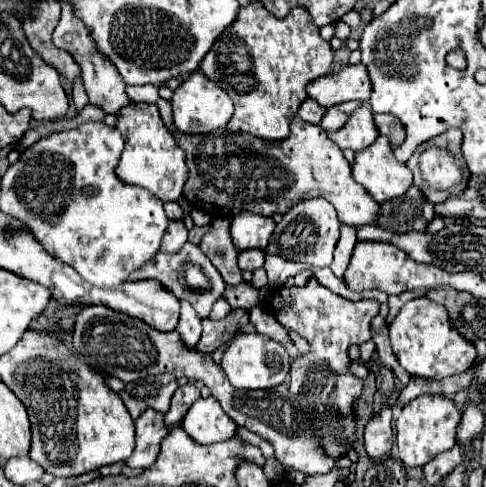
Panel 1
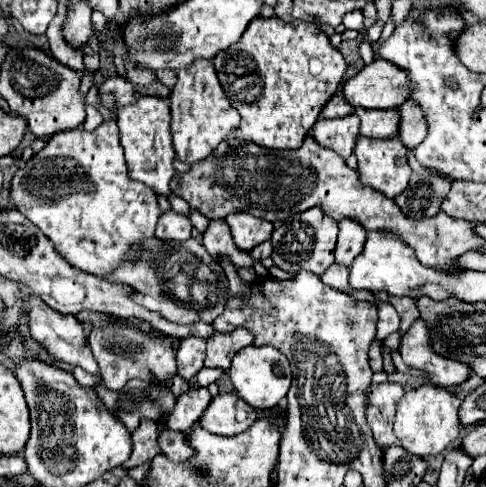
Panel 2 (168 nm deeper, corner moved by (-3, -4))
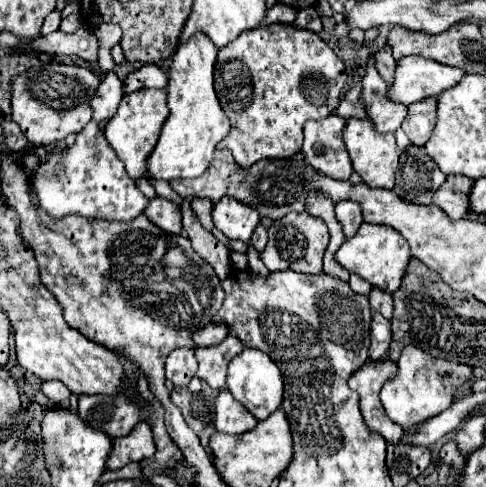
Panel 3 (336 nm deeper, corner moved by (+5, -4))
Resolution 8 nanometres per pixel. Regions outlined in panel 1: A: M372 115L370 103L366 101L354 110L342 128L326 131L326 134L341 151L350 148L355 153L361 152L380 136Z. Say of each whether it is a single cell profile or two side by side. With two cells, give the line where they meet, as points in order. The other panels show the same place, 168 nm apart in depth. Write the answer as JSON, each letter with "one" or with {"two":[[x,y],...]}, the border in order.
{"A":"one"}

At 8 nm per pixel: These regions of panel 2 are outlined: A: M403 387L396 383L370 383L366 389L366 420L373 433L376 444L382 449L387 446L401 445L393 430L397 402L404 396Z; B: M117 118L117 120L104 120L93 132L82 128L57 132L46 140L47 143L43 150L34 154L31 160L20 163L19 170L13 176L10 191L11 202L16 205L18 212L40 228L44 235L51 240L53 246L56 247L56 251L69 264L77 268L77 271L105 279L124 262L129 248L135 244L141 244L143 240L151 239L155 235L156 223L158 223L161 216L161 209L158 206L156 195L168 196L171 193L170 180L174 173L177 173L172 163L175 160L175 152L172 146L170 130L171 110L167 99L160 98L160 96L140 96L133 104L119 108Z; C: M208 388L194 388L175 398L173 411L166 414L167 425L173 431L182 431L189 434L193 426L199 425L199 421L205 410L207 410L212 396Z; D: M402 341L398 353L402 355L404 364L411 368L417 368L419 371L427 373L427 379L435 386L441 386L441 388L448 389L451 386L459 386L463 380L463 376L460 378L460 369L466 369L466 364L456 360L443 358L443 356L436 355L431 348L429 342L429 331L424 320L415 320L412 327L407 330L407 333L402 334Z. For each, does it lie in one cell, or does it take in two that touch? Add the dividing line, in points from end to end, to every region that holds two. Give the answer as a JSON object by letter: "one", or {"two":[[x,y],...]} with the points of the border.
{"A":"one","B":{"two":[[117,120],[119,143],[124,152],[128,174],[134,180],[145,183],[156,194]]},"C":"one","D":"one"}

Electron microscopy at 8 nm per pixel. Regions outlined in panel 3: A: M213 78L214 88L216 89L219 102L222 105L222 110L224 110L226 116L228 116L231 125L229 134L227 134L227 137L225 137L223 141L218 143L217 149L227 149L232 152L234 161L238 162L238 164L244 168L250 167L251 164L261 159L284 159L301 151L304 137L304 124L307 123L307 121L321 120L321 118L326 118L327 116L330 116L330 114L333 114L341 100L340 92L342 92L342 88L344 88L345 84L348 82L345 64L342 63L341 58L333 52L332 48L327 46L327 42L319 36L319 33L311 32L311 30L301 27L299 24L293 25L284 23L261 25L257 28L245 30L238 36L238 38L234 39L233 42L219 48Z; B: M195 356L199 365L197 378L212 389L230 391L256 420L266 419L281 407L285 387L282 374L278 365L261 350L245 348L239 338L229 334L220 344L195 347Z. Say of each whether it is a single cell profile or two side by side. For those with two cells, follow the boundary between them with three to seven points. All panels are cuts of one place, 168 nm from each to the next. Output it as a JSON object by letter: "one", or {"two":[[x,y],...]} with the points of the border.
{"A":"one","B":{"two":[[244,349],[227,364],[224,387]]}}

